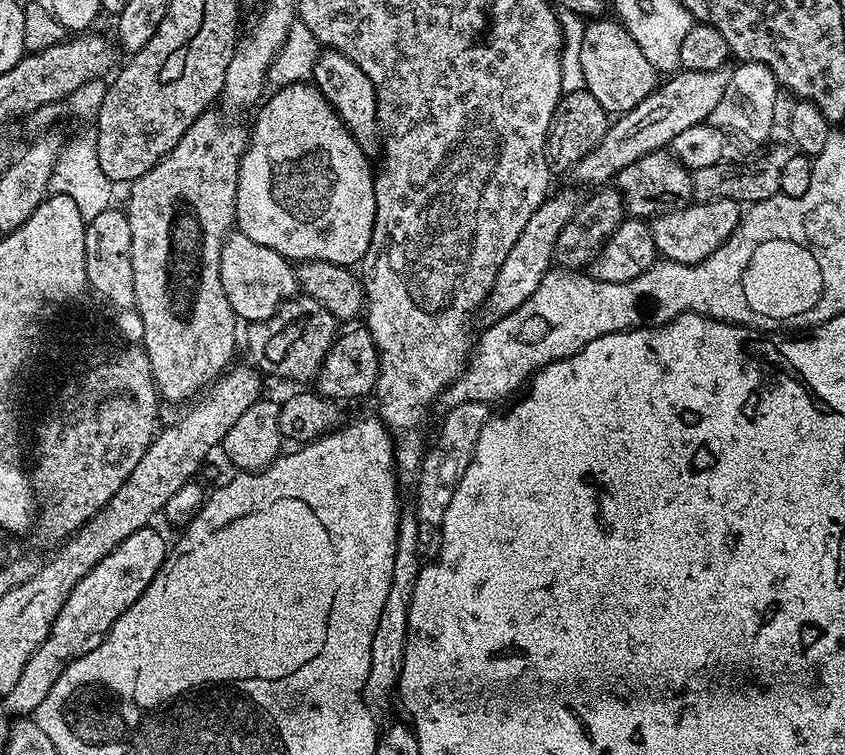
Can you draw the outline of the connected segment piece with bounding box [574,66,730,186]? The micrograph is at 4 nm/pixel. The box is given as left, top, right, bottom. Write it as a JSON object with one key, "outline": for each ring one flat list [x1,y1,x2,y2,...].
{"outline":[[727,67,716,70,680,70,671,78,659,85,656,91,646,97,638,106,634,106,630,111,617,115,609,123,606,134,586,158,582,158,576,163,574,177,580,184,588,184,591,180,600,186,607,185,609,181,616,177,630,162,638,162,651,152,658,152,667,149,672,143,672,139,682,130,690,130,690,126,703,124,711,117,714,106,722,102,722,94,726,94,728,77,730,75]]}

